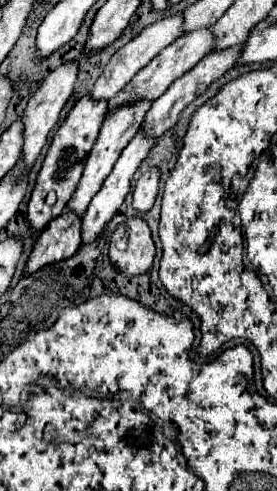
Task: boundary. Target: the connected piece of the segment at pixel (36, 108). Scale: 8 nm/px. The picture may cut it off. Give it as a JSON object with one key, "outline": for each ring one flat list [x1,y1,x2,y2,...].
{"outline":[[64,62,60,64,56,70,52,70,46,80,40,84,40,88,36,90,36,94,30,98,26,110,24,110,24,148,22,148,22,158,26,160,26,164,34,164,34,160,38,158,42,146,46,144,48,140,48,134,50,130,54,128,54,124,58,122,60,118,60,110,64,108,66,100,72,96,74,92,74,86,76,86,76,78,78,78,78,72,80,72,80,64,78,62]]}

